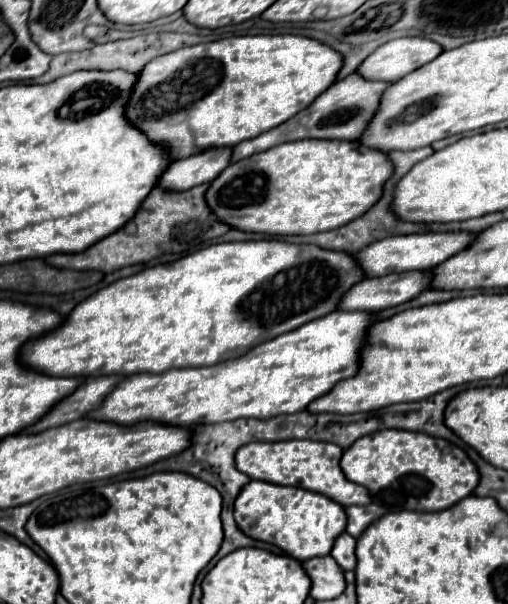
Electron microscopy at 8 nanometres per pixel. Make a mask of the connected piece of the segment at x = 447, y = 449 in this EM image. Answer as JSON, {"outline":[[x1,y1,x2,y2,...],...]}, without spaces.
{"outline":[[383,429,357,439,343,451,339,465,349,481,363,485,371,501,383,505,387,511,443,511,471,495,475,481,479,481,475,465,471,465,471,459,457,445,401,429]]}

